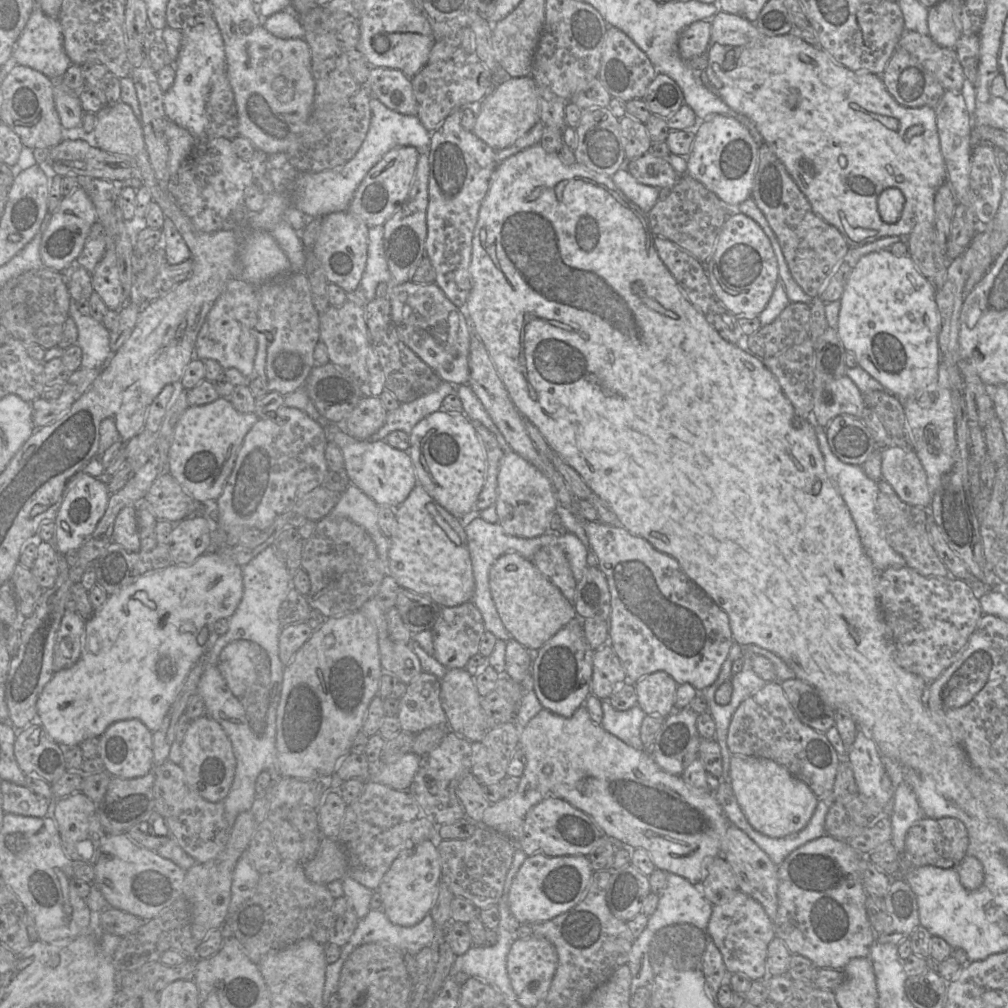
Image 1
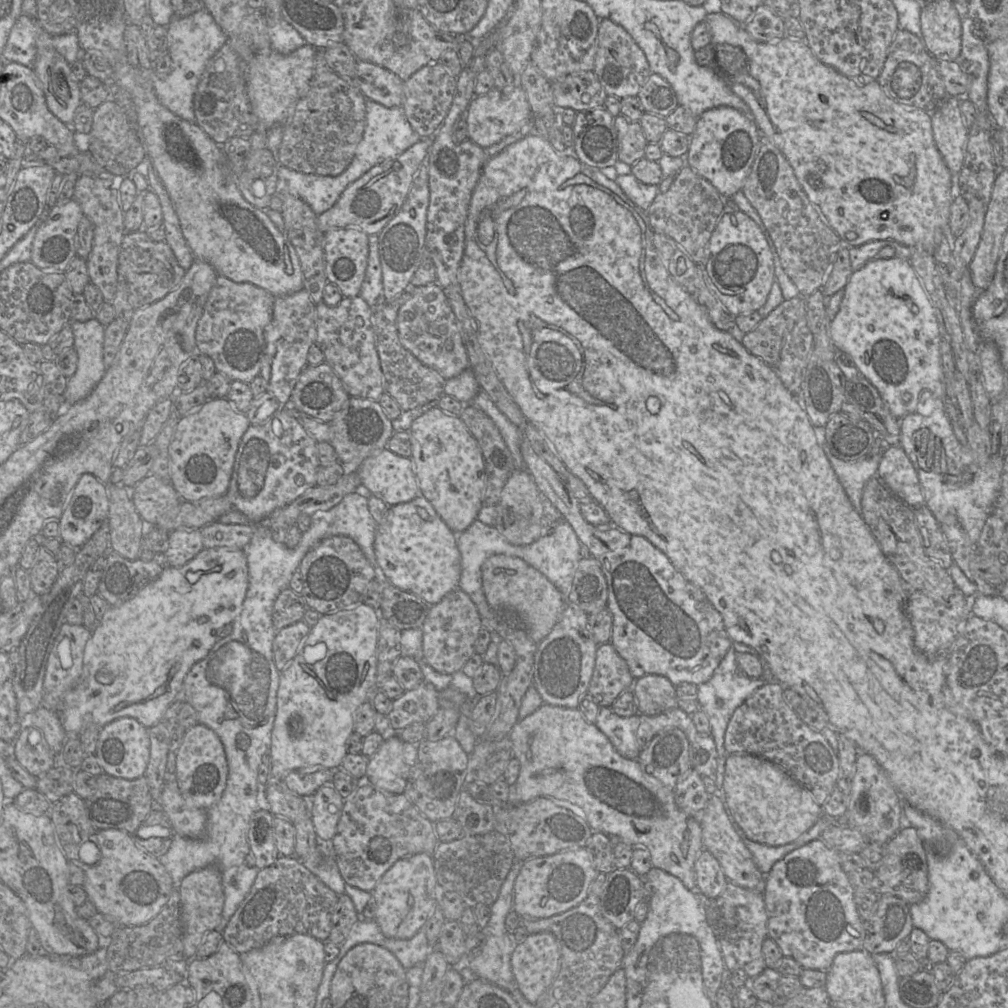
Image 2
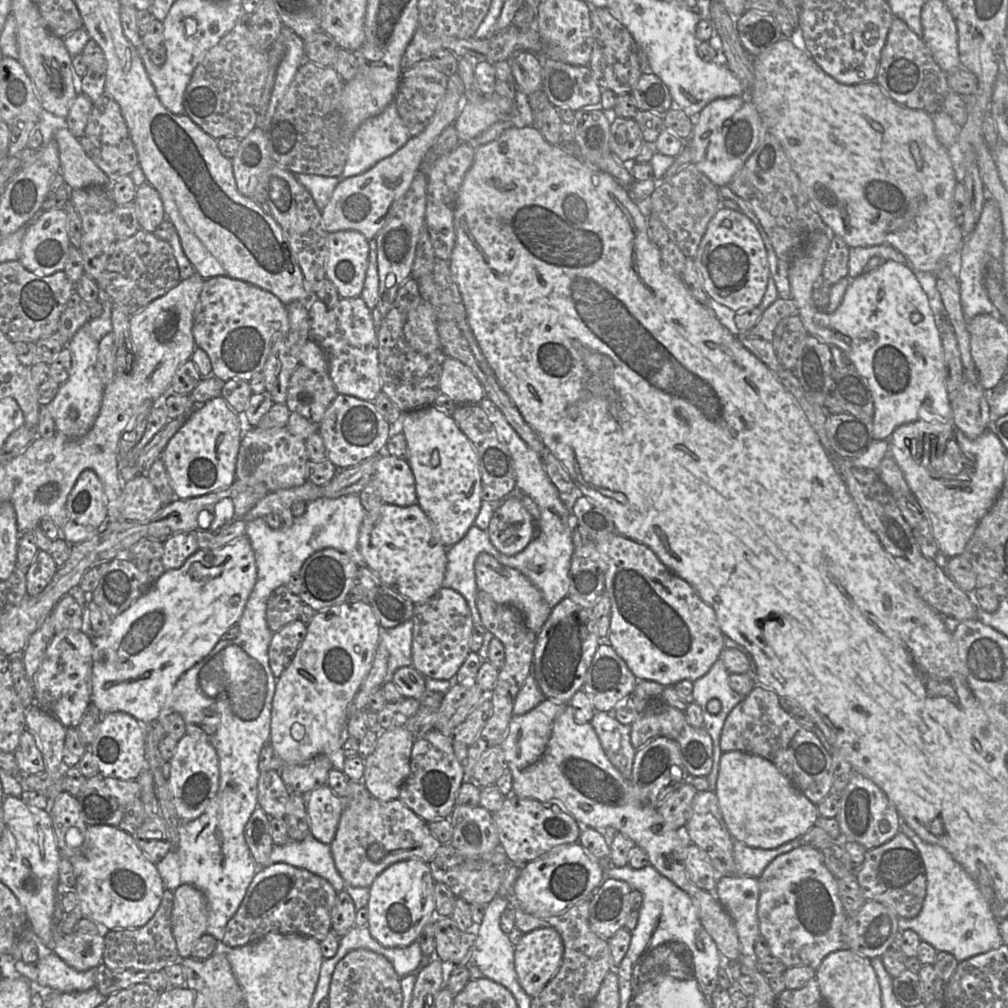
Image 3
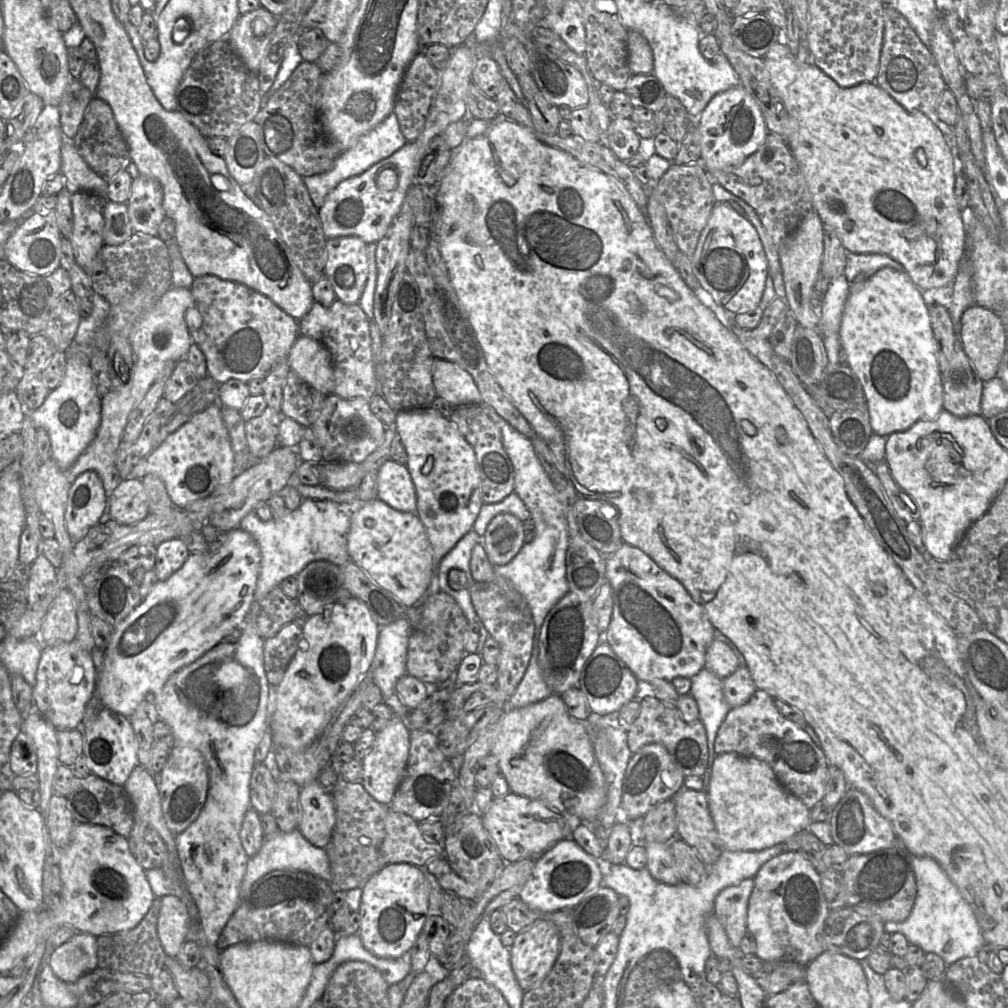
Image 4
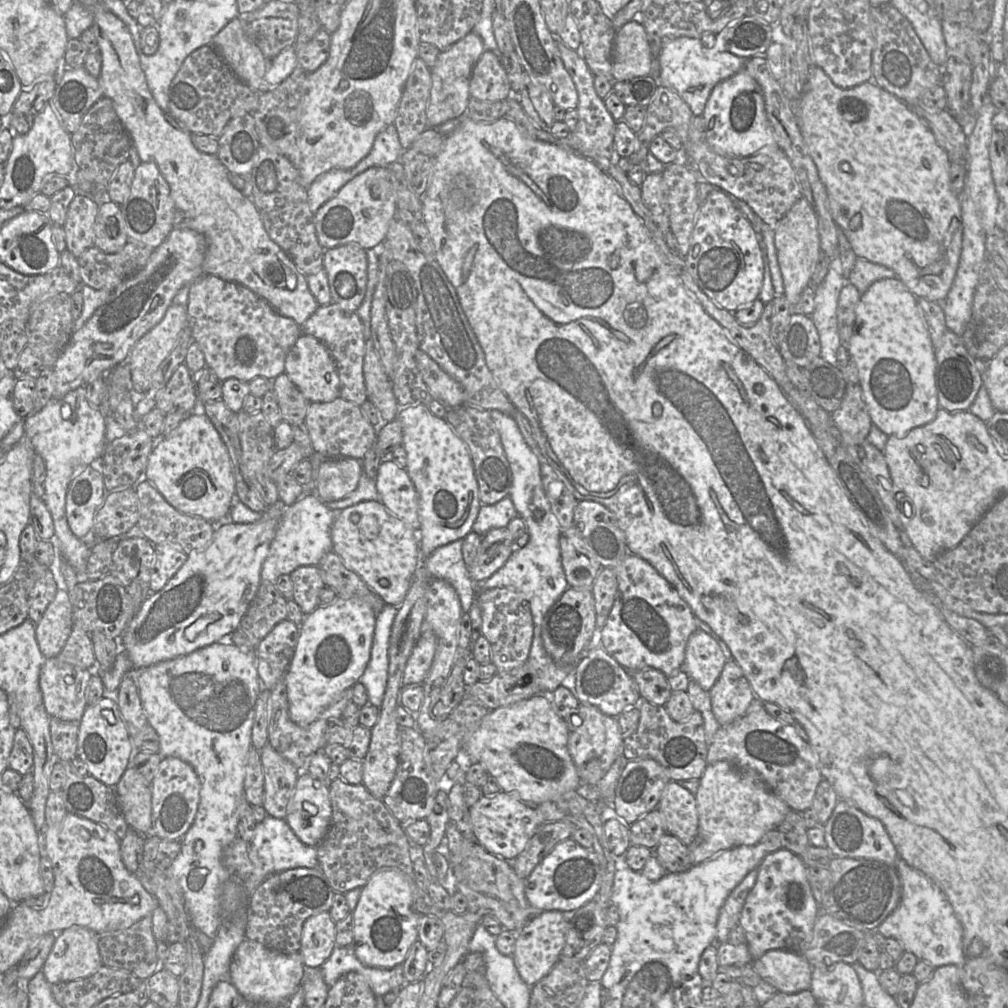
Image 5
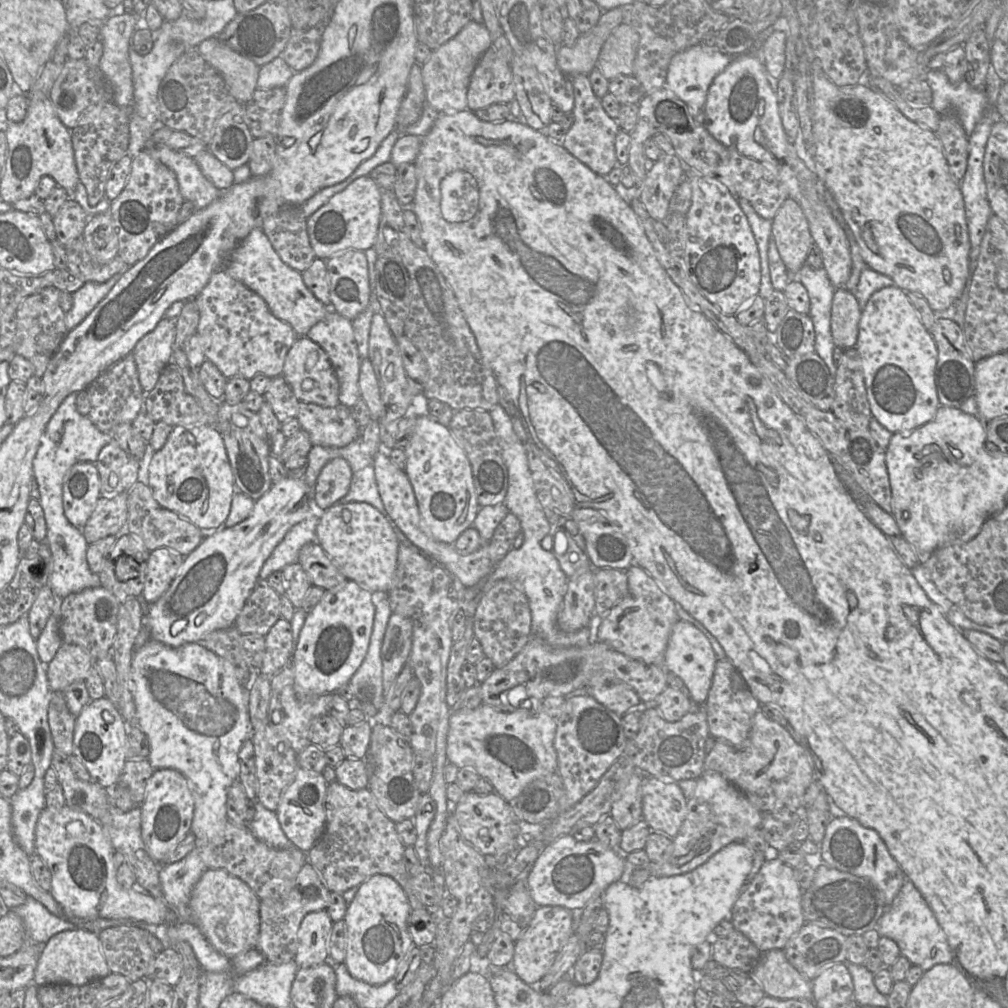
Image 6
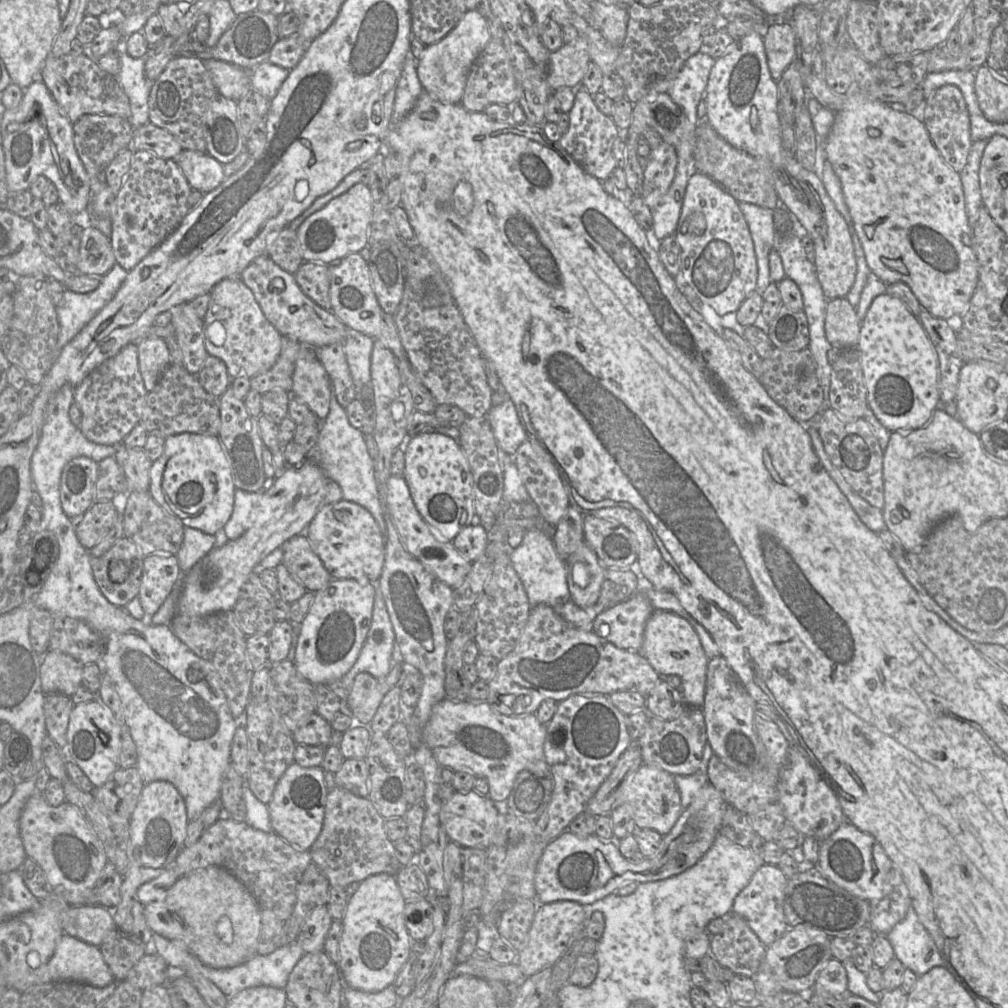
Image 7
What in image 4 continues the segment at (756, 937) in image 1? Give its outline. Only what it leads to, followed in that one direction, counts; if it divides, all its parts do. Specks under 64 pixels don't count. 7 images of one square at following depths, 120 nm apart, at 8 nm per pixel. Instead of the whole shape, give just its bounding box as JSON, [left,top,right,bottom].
[712,878,754,948]

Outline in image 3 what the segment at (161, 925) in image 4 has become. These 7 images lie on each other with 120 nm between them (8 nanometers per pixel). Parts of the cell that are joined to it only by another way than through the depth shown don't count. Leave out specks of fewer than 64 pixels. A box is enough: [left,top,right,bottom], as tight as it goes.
[171,884,207,958]

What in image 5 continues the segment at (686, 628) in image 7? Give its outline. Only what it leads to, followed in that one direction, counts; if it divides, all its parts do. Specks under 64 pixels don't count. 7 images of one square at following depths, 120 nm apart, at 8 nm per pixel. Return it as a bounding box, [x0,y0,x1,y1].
[682,629,727,691]

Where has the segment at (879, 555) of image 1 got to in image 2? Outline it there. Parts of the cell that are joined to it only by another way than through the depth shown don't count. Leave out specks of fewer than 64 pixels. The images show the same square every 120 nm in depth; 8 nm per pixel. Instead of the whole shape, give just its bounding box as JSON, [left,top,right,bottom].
[814,427,882,513]

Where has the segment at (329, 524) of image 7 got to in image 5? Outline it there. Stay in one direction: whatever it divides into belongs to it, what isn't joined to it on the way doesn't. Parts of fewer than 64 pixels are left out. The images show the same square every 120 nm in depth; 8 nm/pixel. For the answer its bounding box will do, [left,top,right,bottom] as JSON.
[330,500,420,606]

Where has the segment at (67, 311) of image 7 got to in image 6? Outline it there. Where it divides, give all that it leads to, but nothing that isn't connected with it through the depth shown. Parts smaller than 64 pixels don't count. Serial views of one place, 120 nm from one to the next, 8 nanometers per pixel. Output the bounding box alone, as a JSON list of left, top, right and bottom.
[65,274,121,331]

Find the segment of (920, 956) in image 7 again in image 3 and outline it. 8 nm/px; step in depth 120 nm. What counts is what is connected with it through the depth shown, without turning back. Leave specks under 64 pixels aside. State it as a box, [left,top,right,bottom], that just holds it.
[899,815,1003,963]

